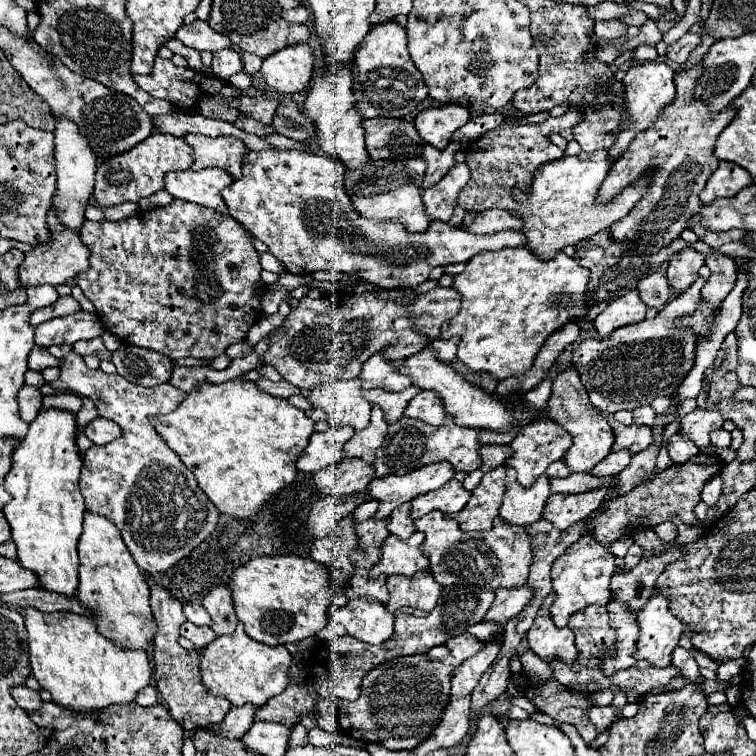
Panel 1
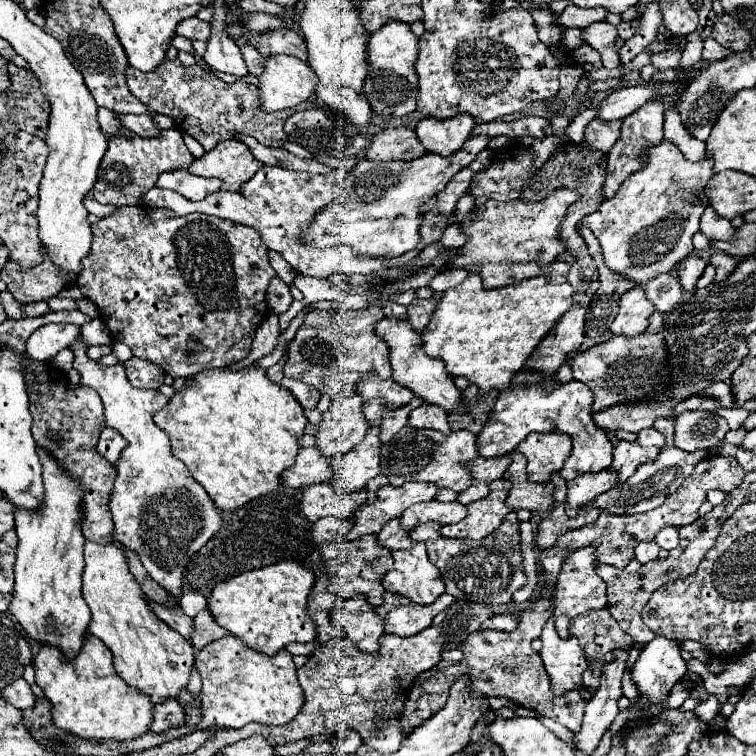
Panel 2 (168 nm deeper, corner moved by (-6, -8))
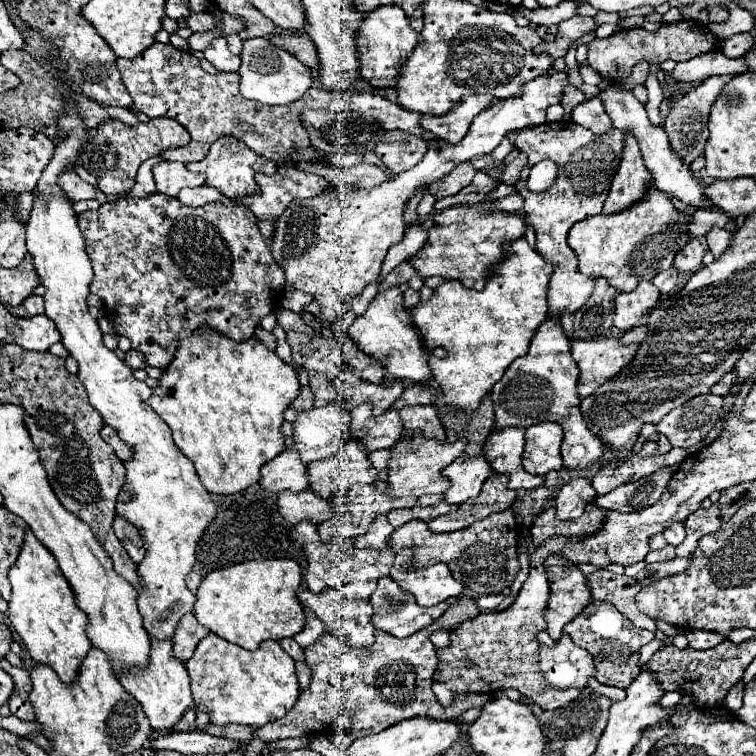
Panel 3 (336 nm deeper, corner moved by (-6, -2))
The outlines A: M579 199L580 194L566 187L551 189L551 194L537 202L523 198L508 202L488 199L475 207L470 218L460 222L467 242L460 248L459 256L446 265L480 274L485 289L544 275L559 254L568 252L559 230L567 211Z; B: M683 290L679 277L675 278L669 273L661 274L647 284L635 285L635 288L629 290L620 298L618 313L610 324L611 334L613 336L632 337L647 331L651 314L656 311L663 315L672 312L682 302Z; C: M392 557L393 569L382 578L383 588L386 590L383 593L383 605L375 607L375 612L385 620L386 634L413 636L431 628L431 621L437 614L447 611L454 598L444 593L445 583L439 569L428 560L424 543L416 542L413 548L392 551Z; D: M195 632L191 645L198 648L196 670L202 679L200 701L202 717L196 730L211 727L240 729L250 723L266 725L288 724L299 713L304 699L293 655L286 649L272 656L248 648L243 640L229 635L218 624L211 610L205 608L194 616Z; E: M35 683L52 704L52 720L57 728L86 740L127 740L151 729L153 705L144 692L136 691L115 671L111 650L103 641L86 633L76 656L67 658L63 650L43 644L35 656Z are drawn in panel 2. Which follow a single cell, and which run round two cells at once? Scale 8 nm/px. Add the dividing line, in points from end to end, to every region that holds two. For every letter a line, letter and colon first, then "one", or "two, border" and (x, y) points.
A: one
B: two, border (642, 285), (645, 296), (656, 310)
C: two, border (386, 591), (401, 593), (417, 603), (424, 604), (430, 603), (440, 594), (444, 593)
D: two, border (230, 635), (215, 639), (198, 650)
E: one

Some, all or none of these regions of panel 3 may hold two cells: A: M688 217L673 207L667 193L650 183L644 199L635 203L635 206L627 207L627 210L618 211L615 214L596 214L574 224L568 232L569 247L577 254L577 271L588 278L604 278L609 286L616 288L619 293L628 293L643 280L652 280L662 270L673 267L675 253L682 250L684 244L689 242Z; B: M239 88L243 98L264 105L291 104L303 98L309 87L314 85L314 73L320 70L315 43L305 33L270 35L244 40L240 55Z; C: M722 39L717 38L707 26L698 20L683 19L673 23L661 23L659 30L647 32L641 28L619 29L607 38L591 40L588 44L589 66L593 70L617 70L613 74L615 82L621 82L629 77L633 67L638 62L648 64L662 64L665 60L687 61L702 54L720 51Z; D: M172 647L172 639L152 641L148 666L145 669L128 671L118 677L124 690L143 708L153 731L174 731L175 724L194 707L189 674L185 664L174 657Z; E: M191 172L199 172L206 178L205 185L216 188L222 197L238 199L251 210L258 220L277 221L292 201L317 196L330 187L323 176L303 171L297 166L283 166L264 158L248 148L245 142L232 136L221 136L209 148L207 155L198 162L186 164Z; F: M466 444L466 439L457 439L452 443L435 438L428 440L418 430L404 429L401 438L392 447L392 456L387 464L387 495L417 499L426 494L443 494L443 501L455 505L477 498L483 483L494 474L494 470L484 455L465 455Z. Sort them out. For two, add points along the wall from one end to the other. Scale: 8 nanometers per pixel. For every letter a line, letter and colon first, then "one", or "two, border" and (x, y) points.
A: one
B: two, border (270, 37), (269, 41), (271, 43), (294, 55), (313, 73)
C: one
D: one
E: two, border (278, 165), (271, 175), (259, 172), (254, 177), (258, 194), (238, 199)
F: two, border (463, 453), (456, 457), (441, 472), (449, 483), (443, 493)

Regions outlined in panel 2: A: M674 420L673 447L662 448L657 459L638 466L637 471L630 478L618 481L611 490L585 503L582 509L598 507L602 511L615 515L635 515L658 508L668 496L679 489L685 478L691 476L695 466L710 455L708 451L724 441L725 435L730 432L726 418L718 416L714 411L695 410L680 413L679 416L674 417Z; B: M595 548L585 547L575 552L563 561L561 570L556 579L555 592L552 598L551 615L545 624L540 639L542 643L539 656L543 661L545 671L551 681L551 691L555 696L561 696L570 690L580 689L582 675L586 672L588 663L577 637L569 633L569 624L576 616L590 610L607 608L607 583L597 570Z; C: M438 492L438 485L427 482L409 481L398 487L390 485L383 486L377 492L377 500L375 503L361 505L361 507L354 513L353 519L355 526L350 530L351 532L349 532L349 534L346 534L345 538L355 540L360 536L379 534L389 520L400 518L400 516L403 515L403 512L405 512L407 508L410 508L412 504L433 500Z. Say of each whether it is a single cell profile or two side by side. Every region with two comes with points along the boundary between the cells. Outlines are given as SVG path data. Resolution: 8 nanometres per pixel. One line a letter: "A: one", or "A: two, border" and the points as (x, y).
A: two, border (674, 444), (676, 447), (689, 452), (699, 449), (707, 451)
B: two, border (553, 614), (555, 631), (563, 638), (570, 635)
C: one

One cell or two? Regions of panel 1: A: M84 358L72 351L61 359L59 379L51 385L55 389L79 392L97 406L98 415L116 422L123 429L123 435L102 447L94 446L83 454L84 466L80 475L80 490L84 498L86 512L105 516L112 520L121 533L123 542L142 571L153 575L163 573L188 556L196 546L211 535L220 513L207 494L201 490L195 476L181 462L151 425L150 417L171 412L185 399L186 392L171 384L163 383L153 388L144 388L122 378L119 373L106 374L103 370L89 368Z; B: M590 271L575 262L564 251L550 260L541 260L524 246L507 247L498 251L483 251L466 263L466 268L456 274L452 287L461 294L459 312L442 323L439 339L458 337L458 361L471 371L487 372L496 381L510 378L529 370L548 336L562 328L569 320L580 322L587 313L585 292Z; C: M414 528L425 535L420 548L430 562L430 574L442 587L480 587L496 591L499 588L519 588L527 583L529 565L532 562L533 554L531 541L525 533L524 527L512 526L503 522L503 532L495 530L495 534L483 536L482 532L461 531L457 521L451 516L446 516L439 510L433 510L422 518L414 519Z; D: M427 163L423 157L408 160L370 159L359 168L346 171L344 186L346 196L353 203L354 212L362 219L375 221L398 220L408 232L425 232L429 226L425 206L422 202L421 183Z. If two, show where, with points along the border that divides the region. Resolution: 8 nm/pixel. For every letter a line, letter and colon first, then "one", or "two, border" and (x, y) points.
A: one
B: one
C: one
D: one

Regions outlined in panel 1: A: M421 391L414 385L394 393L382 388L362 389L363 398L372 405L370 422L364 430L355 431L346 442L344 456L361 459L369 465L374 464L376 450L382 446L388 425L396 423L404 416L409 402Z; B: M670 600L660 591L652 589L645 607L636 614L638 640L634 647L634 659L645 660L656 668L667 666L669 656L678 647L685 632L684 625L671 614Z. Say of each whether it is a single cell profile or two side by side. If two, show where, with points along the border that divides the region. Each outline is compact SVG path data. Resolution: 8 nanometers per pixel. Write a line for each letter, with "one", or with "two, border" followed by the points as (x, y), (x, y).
A: two, border (372, 405), (375, 404), (381, 410), (382, 417), (388, 424)
B: one

